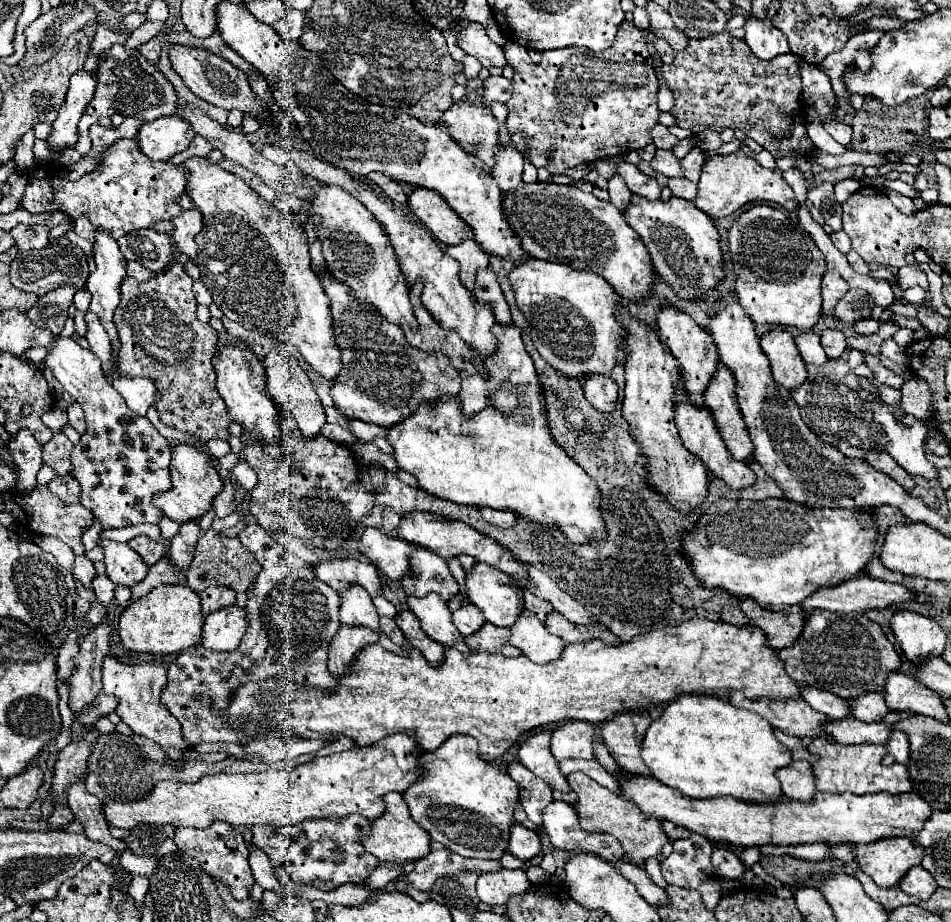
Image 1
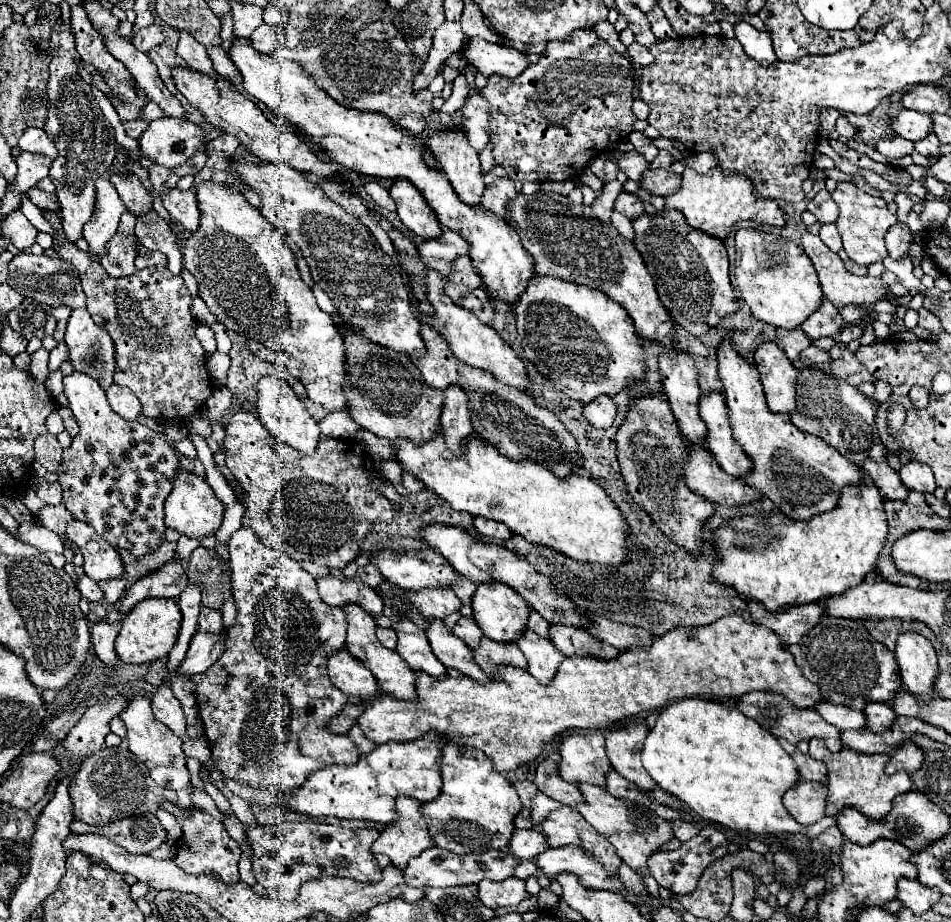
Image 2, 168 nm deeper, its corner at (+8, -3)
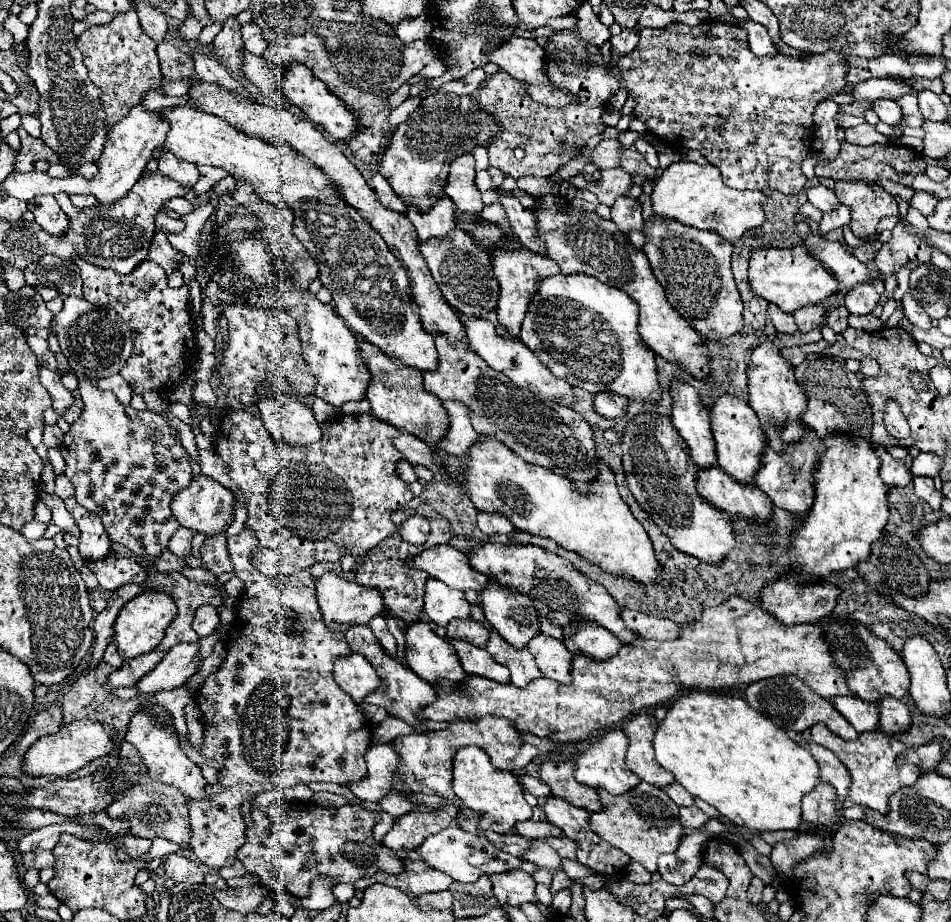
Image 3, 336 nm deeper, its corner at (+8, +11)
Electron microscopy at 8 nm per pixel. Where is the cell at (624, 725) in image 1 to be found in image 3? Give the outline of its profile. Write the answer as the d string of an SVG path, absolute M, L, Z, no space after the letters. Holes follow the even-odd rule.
M653 712L637 714L623 726L623 732L629 738L627 764L641 780L657 788L665 788L673 784L675 778L665 768L661 768L653 756L653 736L657 728L659 722L655 720Z

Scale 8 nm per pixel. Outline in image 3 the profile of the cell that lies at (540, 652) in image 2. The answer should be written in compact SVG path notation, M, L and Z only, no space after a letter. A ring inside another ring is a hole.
M537 634L529 642L529 652L537 660L537 668L545 674L545 678L551 678L559 684L571 682L571 660L573 654L565 648L561 640L555 640L545 634Z

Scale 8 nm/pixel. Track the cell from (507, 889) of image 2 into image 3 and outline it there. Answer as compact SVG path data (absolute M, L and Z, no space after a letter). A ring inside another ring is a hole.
M523 870L515 872L505 872L505 874L495 874L491 876L493 882L493 894L499 900L501 906L511 904L511 906L521 906L525 902L537 902L535 896L535 880L531 874Z

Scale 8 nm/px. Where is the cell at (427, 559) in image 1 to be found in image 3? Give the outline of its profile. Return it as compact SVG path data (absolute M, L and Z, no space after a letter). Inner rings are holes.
M429 578L425 584L425 612L429 620L437 626L447 626L451 620L467 620L471 618L469 602L465 600L465 594L449 588L447 584Z

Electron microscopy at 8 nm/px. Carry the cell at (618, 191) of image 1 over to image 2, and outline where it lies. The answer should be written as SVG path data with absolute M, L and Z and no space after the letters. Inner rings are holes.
M615 208L611 210L611 224L619 230L619 234L621 236L625 236L627 240L633 240L633 228L631 228L631 220L625 216L625 214L621 214L621 212L617 212Z

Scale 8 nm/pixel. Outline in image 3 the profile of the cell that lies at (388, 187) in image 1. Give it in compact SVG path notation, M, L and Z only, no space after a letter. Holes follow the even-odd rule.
M375 174L369 184L371 184L371 188L375 190L377 200L379 200L381 204L385 204L385 208L395 210L395 212L405 212L405 210L407 210L407 204L393 192L393 188L389 186L389 182L387 182L383 176Z

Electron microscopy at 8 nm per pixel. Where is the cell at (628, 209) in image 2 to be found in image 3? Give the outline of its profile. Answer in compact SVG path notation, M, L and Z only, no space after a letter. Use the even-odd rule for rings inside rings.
M619 196L611 208L611 220L617 224L619 232L629 234L633 230L643 228L643 218L641 218L641 206L639 200L631 200L627 196Z

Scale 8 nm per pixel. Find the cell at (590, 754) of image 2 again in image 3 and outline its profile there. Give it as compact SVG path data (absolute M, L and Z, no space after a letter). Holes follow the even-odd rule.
M621 730L605 732L577 758L575 778L589 788L607 790L611 796L619 796L619 794L629 792L631 788L635 788L641 782L641 778L629 770L629 766L625 762L625 752L627 752L627 736Z

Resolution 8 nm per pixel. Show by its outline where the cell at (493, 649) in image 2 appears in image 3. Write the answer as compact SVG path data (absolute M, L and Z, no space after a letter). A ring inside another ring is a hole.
M491 632L491 638L487 642L485 648L499 664L507 666L511 672L511 684L517 688L525 688L531 680L535 678L543 678L541 670L535 664L535 658L531 656L531 652L527 648L523 650L515 650L511 648L511 644L507 644L499 632Z

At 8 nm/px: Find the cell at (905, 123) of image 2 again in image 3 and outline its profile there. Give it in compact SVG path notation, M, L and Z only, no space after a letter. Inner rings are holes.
M875 100L871 104L871 108L879 116L879 120L885 124L899 124L899 120L901 120L901 112L899 112L899 106L895 104L895 100Z

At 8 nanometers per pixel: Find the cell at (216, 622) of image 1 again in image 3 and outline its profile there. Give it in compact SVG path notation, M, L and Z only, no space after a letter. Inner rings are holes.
M177 644L167 656L137 682L139 694L155 694L161 690L173 690L187 682L195 674L199 664L199 644Z

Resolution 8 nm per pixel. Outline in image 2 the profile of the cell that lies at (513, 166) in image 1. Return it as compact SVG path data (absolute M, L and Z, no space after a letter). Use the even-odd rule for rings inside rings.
M495 178L495 182L485 188L481 204L485 206L485 210L491 210L493 214L499 214L501 218L509 220L507 202L511 198L515 198L515 194L517 194L517 190L515 190L515 184L511 178Z

